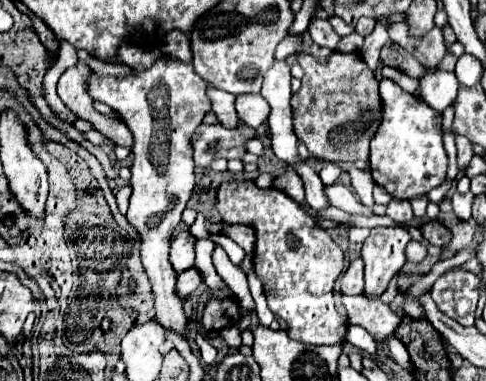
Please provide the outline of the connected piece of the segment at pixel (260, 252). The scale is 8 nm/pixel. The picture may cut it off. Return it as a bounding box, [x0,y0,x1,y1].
[217,179,347,345]

